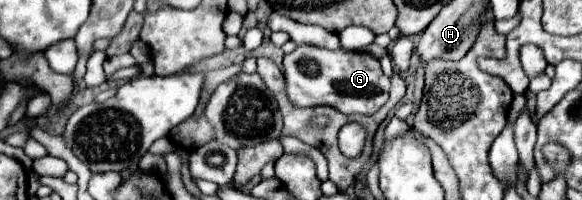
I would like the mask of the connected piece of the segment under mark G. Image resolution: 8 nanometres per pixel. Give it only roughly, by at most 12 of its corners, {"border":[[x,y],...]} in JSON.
{"border":[[298,45],[284,55],[292,105],[374,115],[390,79],[366,53]]}

